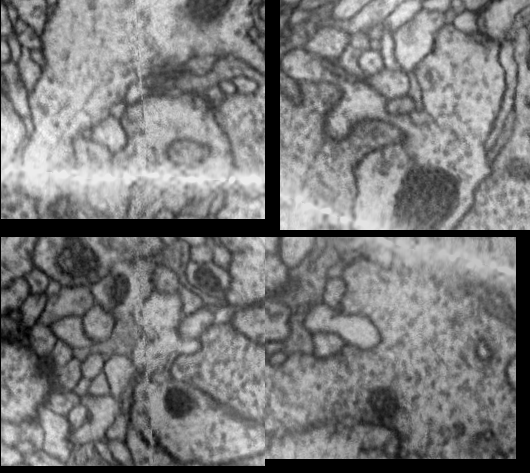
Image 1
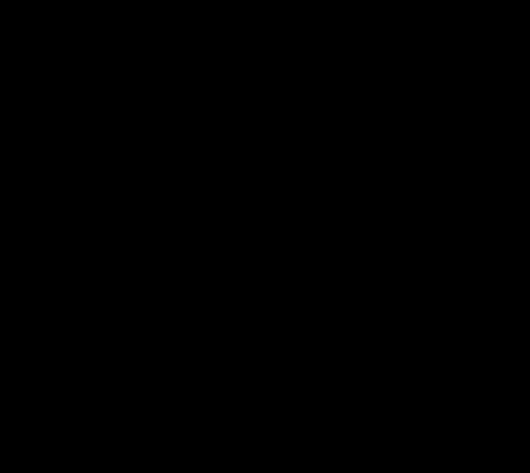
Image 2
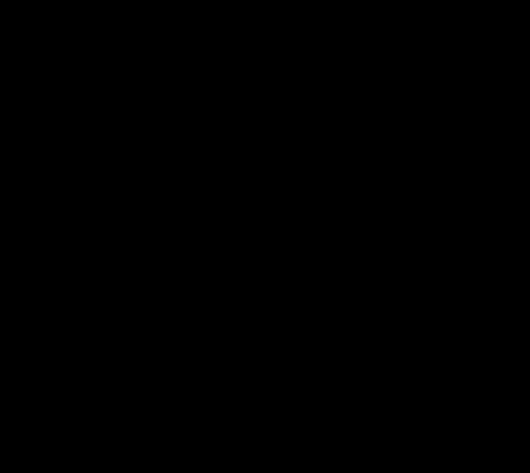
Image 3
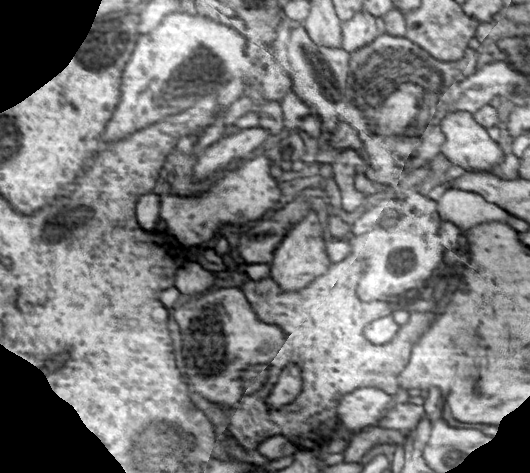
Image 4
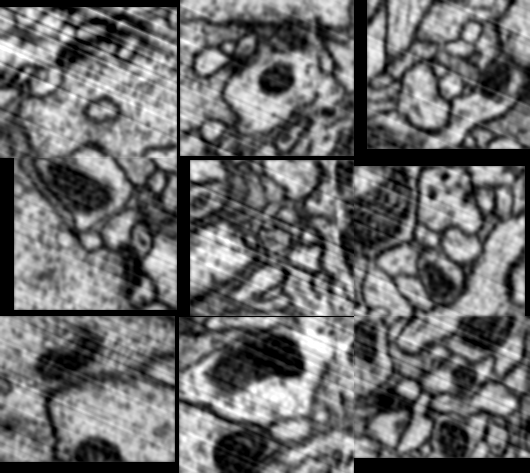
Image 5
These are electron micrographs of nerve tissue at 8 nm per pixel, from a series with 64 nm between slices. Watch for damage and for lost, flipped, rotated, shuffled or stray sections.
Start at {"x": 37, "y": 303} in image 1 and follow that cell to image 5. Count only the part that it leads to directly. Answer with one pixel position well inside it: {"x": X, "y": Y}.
{"x": 444, "y": 280}

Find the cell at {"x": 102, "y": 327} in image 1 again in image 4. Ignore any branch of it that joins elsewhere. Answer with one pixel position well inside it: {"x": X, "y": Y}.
{"x": 322, "y": 24}

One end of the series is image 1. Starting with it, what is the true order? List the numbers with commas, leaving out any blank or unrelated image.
1, 4, 5

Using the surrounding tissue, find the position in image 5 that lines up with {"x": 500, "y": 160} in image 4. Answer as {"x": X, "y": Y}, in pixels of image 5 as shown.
{"x": 428, "y": 55}

